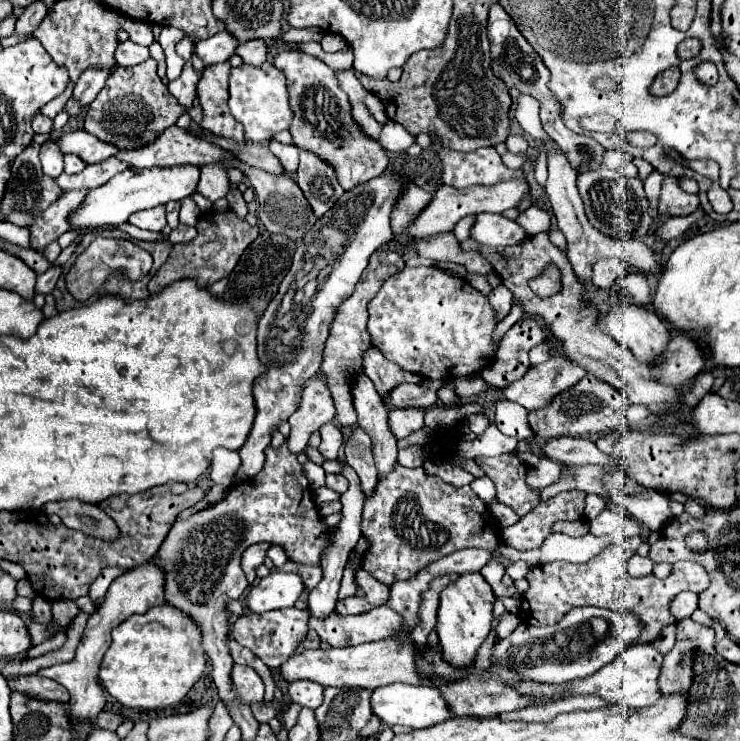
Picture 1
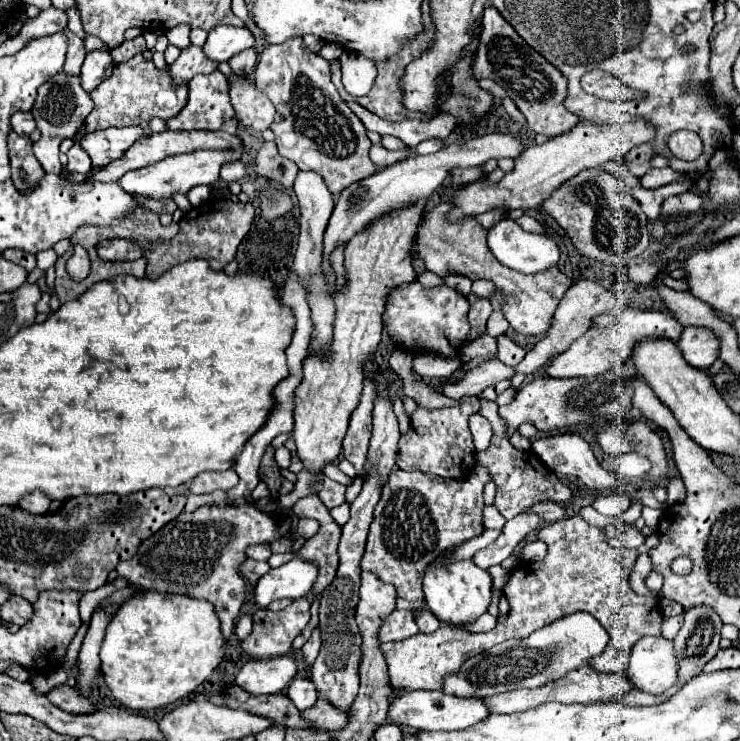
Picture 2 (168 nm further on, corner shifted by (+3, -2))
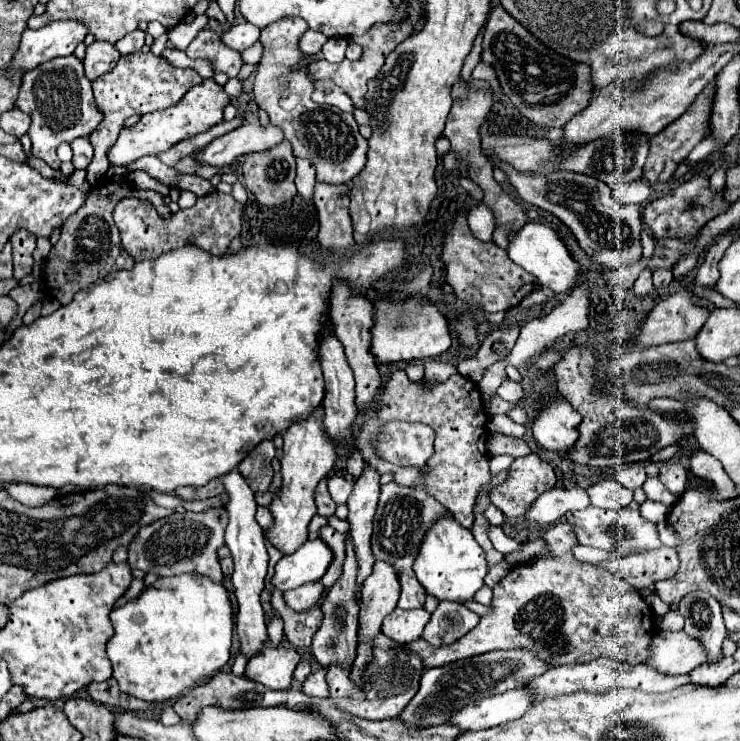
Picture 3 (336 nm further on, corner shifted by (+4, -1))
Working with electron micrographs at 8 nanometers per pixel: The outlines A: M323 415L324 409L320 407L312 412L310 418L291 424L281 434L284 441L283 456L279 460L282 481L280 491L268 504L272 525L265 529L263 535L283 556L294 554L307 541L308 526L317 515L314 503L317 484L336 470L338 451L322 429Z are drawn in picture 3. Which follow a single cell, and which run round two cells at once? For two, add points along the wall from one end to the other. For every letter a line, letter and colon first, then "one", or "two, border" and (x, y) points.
A: one

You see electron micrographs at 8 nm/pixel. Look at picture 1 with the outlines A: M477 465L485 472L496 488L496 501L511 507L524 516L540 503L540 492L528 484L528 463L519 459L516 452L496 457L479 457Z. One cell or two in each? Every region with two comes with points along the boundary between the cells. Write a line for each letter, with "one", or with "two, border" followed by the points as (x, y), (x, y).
A: one

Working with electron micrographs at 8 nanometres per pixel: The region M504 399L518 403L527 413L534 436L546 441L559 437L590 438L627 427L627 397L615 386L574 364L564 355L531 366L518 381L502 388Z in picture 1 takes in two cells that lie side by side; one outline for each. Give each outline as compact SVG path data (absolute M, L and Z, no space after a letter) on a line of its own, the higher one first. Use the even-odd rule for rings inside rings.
M555 355L545 363L531 366L521 379L502 388L502 394L504 399L518 403L525 410L537 410L548 406L553 398L579 383L587 373L566 356Z
M591 373L585 374L579 383L558 394L548 406L527 413L527 422L534 436L546 441L559 437L590 438L618 431L627 427L627 397L615 386L601 381Z

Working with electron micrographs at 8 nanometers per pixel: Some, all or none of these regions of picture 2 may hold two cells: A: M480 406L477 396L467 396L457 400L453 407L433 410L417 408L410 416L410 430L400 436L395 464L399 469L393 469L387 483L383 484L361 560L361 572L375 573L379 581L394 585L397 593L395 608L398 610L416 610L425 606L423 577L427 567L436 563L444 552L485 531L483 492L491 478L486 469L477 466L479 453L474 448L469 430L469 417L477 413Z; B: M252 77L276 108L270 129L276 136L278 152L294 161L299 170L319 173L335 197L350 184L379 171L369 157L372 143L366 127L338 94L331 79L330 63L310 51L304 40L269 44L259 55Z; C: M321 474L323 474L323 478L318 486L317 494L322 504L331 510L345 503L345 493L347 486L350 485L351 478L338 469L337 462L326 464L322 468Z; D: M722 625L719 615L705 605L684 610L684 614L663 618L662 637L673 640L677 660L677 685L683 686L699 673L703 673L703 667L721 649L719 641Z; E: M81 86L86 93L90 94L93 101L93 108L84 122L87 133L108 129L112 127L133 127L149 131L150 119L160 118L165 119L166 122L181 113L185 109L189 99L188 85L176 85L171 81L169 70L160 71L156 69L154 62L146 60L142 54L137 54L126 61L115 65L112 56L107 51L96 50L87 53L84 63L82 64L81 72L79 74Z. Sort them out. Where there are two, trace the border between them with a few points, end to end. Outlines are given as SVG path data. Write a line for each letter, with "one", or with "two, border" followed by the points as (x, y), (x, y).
A: two, border (476, 466), (471, 469), (467, 477), (462, 479), (447, 478), (424, 470), (399, 468)
B: one
C: two, border (323, 476), (327, 476), (346, 486)
D: two, border (684, 614), (683, 624), (673, 639)
E: two, border (115, 65), (111, 74), (89, 93)

